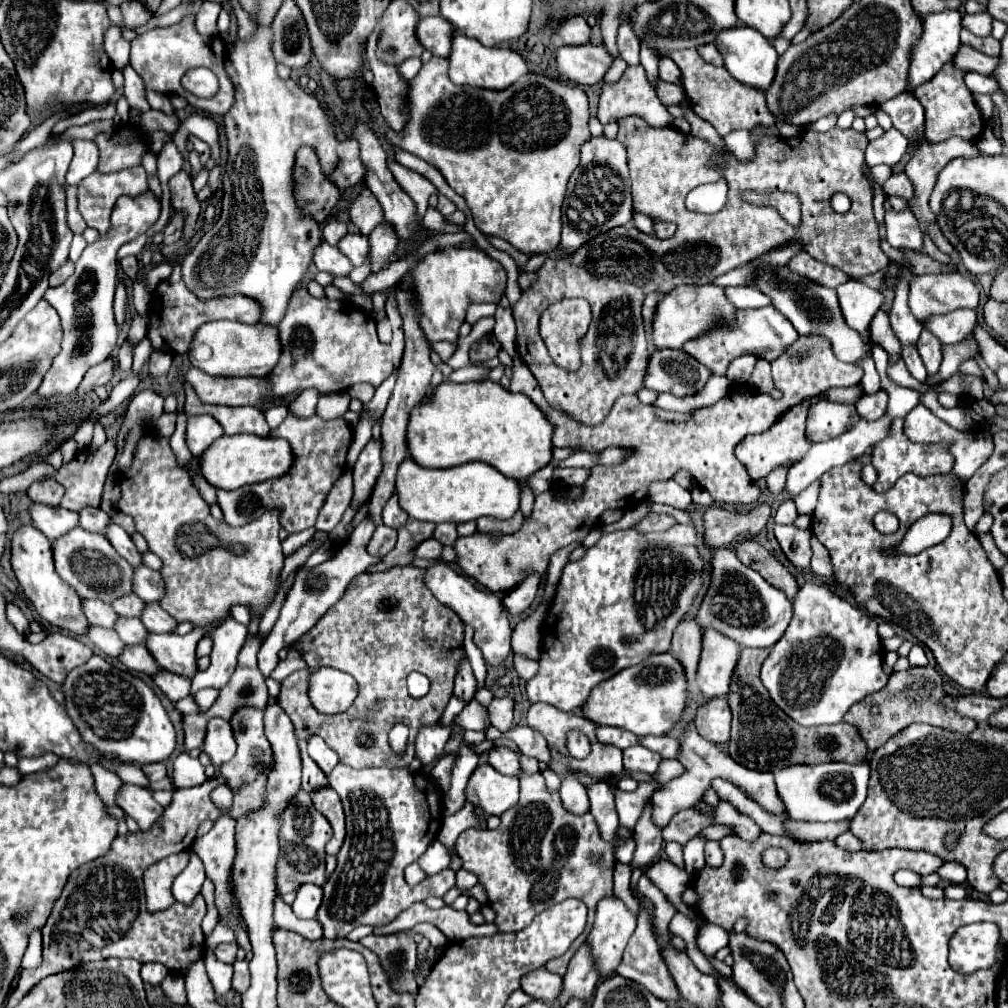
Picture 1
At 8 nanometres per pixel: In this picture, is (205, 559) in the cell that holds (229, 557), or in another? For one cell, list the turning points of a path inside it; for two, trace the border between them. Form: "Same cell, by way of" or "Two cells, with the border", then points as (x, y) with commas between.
Same cell, by way of (217, 556)

